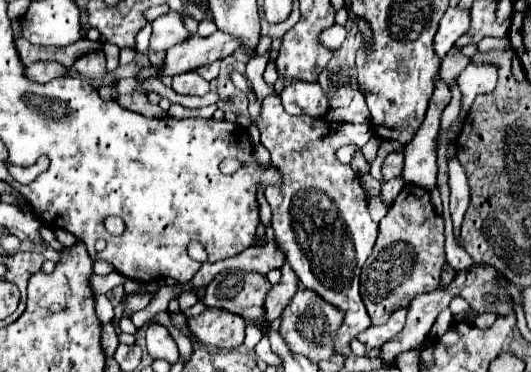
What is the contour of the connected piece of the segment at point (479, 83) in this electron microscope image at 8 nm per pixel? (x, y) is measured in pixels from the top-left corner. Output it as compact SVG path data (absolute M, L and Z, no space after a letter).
M468 64L458 76L458 86L462 92L462 110L460 118L464 120L468 110L472 108L474 96L488 92L488 86L496 86L496 70L494 66L474 66Z

